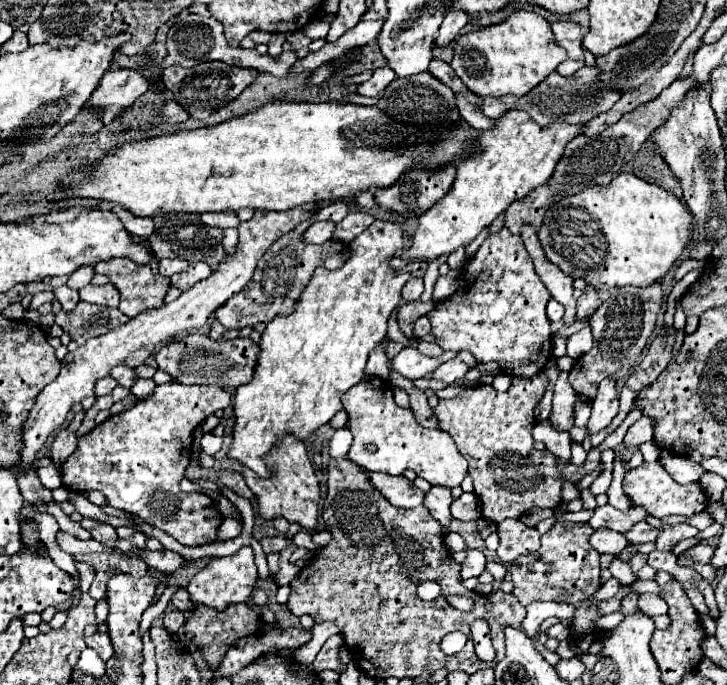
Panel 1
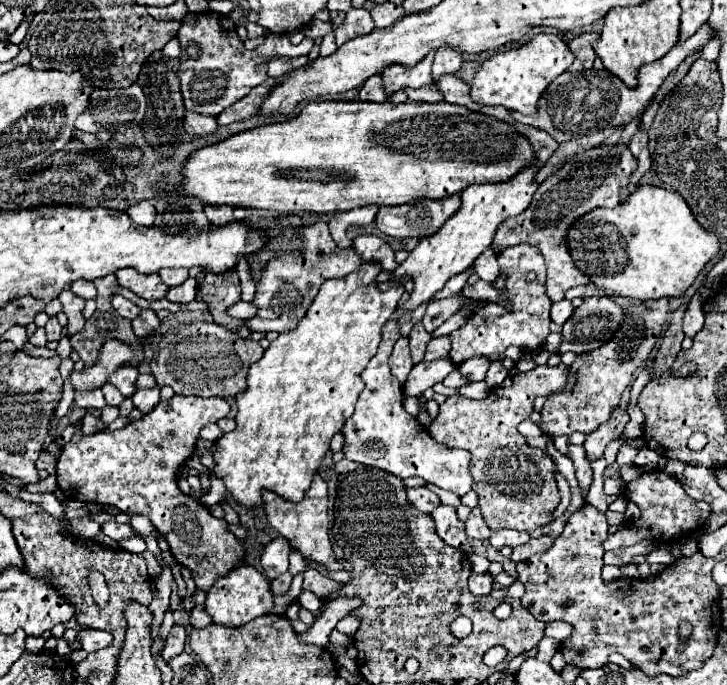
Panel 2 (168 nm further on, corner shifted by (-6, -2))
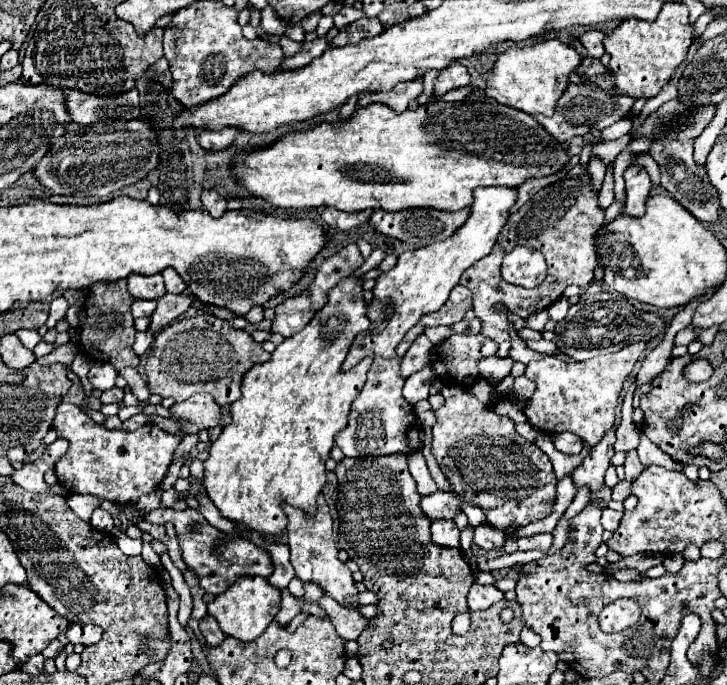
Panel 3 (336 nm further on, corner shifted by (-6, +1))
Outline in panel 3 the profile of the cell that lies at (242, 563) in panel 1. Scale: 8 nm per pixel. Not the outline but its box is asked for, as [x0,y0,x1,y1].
[208,576,282,642]

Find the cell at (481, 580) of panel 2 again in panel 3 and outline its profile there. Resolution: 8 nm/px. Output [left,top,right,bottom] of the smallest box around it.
[468,584,504,610]

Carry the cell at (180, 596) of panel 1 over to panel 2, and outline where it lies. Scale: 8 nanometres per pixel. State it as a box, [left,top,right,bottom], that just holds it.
[190,605,212,629]

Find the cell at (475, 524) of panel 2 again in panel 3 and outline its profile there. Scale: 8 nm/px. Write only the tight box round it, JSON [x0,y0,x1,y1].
[474,526,506,550]

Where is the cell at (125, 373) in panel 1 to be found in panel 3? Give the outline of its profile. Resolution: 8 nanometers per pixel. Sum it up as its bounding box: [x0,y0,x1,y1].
[88,362,118,390]

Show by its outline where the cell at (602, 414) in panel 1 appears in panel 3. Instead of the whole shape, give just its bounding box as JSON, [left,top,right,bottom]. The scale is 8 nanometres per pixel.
[572,428,614,492]

